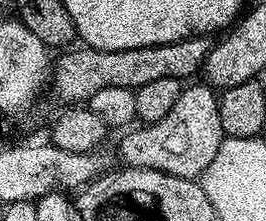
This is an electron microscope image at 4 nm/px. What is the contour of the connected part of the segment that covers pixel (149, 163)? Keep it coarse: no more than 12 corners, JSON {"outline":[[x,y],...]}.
{"outline":[[184,87],[126,133],[126,167],[202,177],[225,137],[216,89]]}

